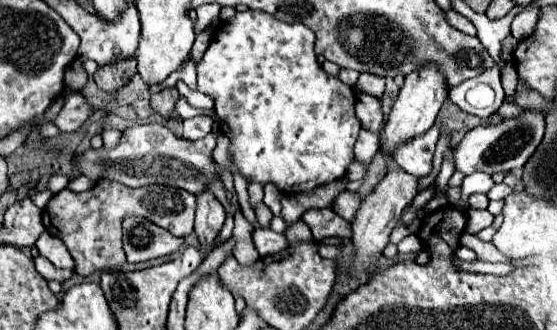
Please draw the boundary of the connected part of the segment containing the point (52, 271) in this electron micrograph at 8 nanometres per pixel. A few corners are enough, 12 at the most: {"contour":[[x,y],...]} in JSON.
{"contour":[[35,257],[37,271],[47,281],[63,283],[71,269],[57,269],[47,257]]}

